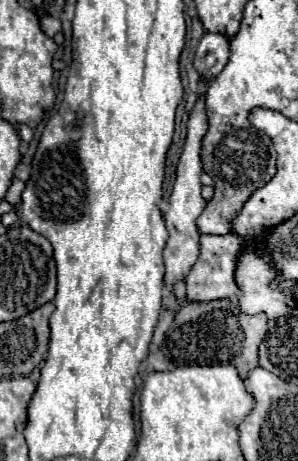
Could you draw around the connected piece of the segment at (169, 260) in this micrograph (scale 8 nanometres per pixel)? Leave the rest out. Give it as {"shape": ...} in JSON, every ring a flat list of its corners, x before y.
{"shape":[[204,94,198,96,190,116,188,116,188,124,186,124,186,142,184,142,184,152,180,156,178,168,176,168,176,182,174,182,174,190,170,196,170,210,166,212,166,228,168,228,168,240,166,240,166,248,164,248,164,264,166,264,166,286,172,286,176,280,184,278,190,268,194,266,194,262,198,260,200,254,200,232,196,226,198,216,202,214,202,210,206,208,206,200,202,198,202,182,200,182,200,174,202,174,202,162,200,162,200,148,202,148,202,138,208,130,208,116,206,116,206,104,204,104]]}

